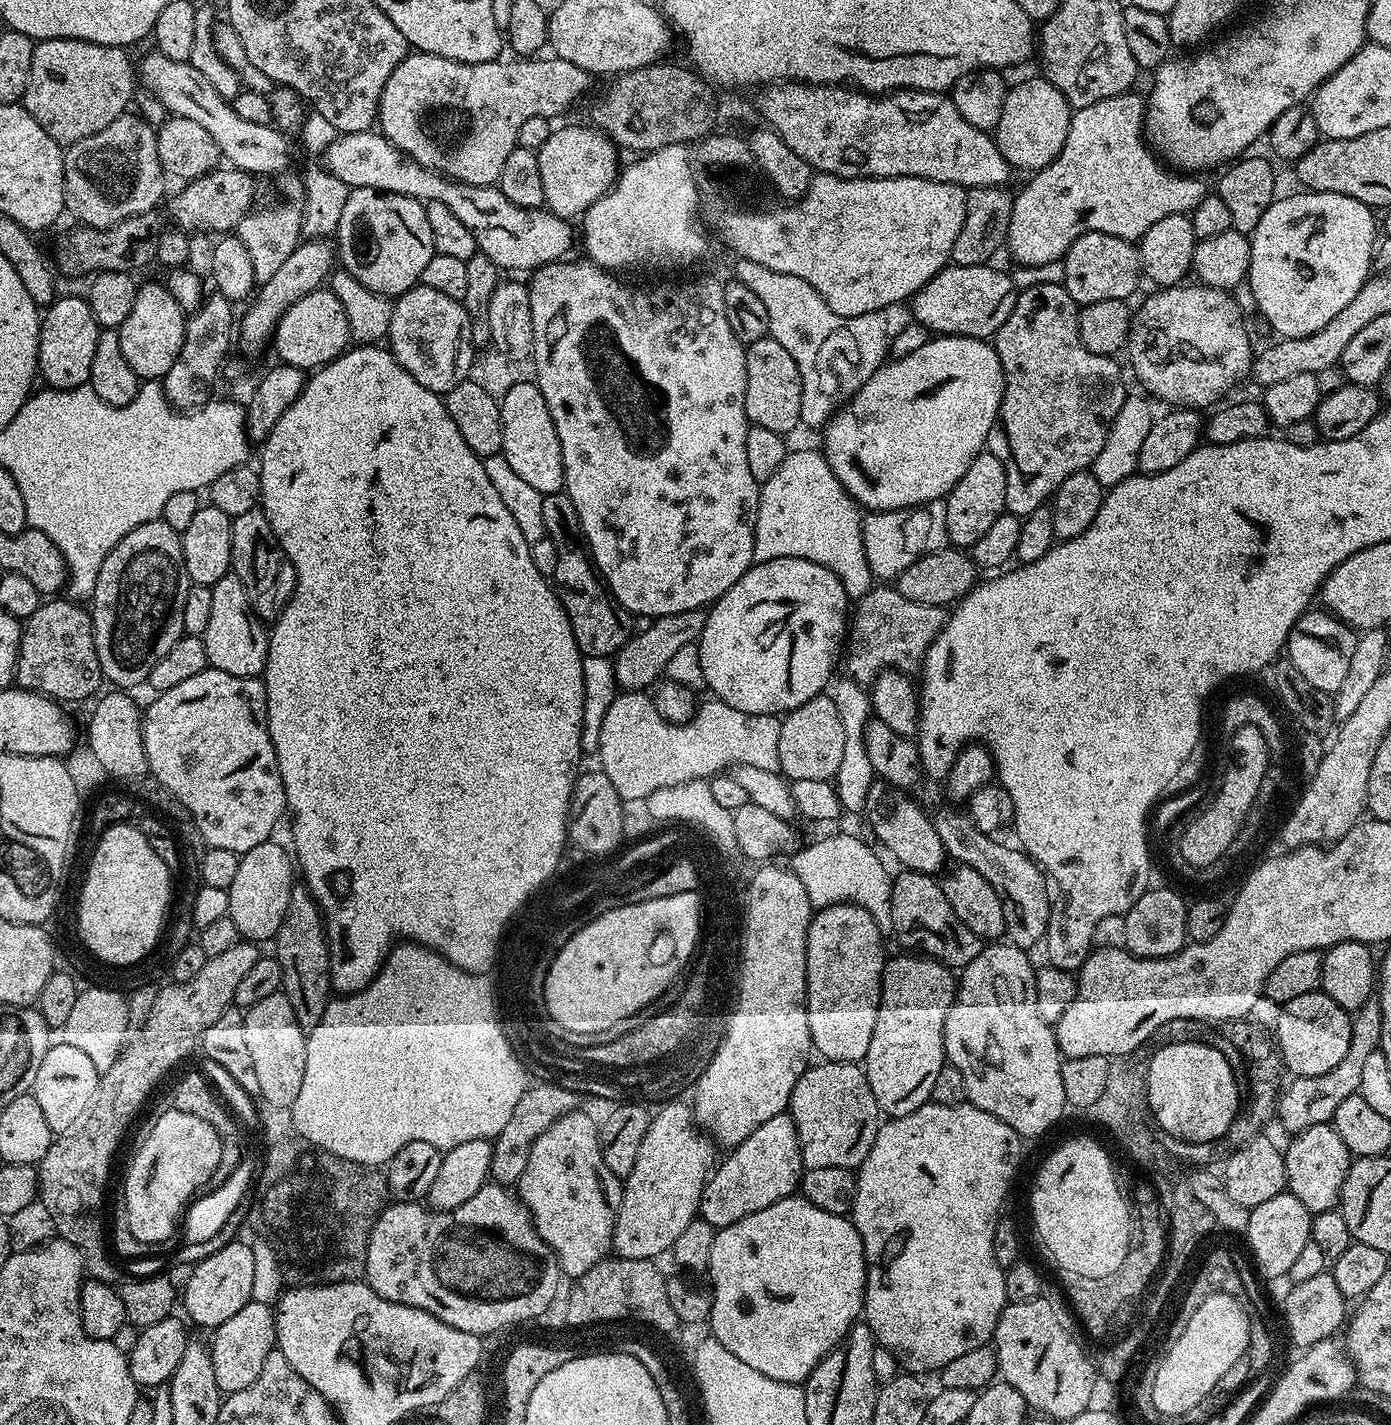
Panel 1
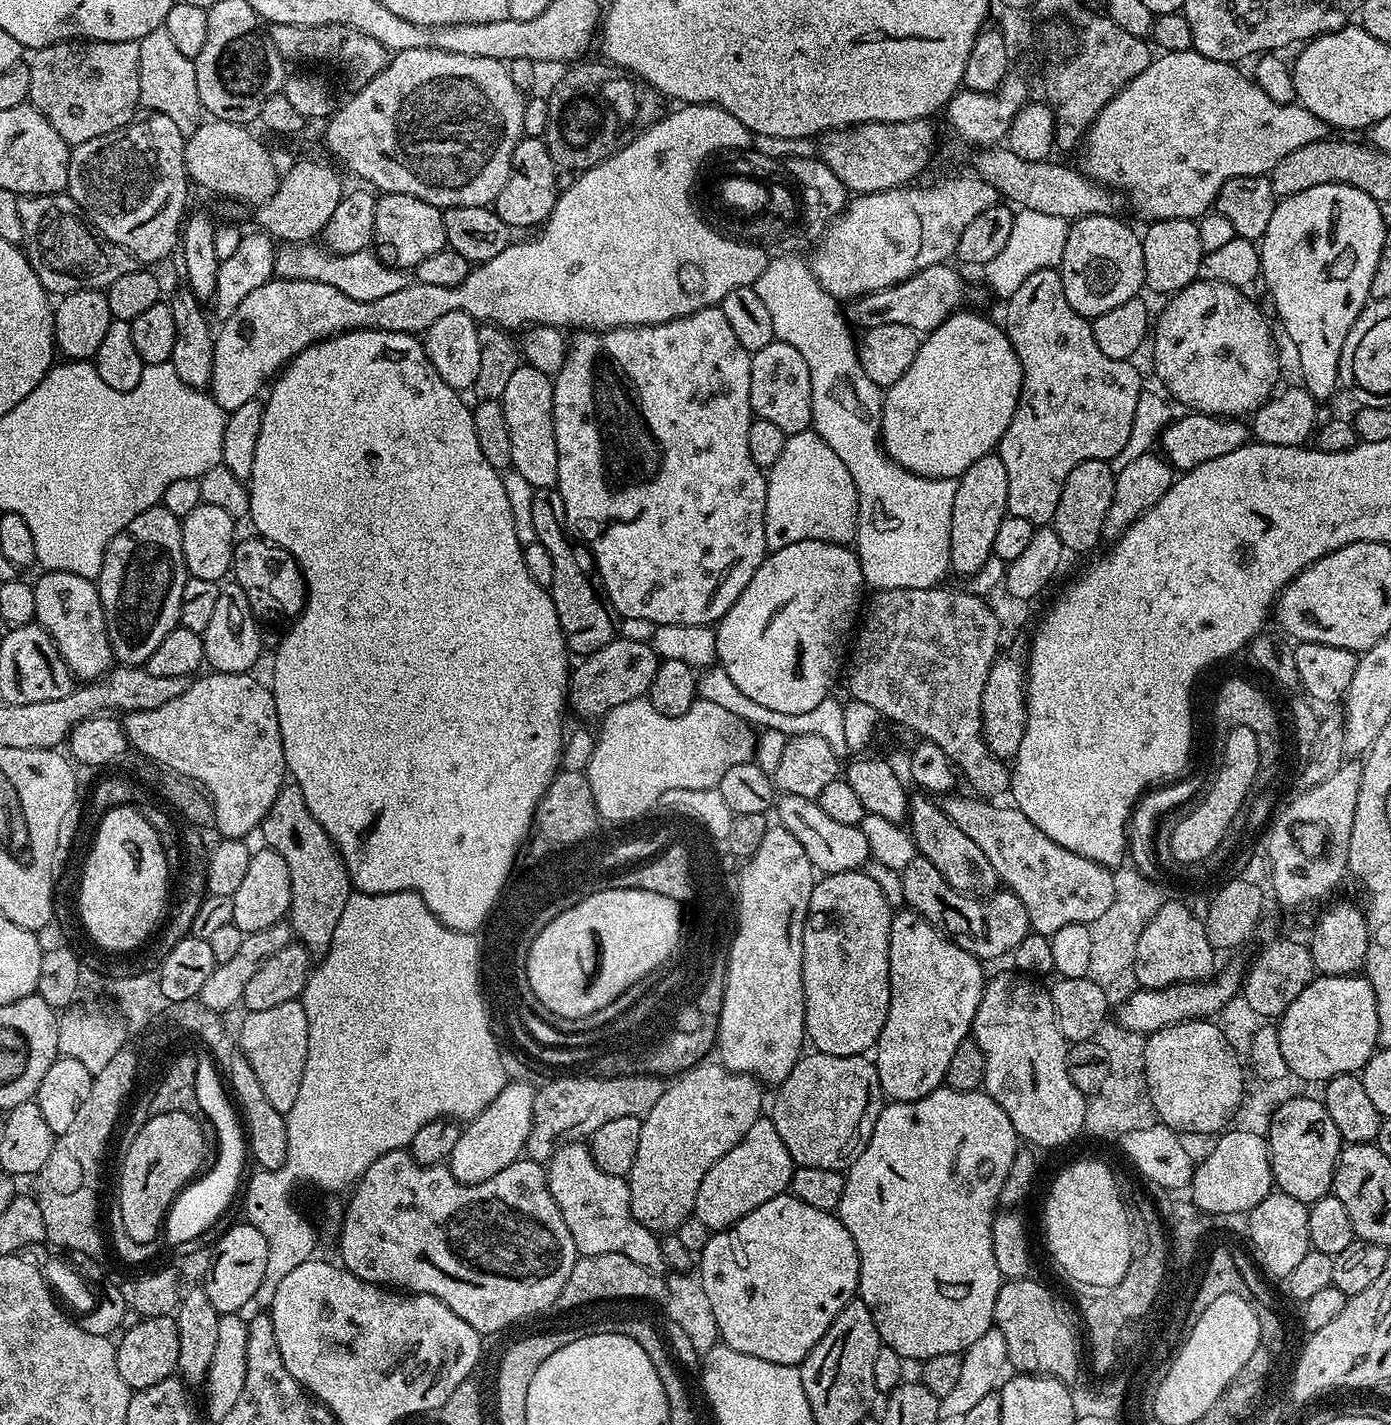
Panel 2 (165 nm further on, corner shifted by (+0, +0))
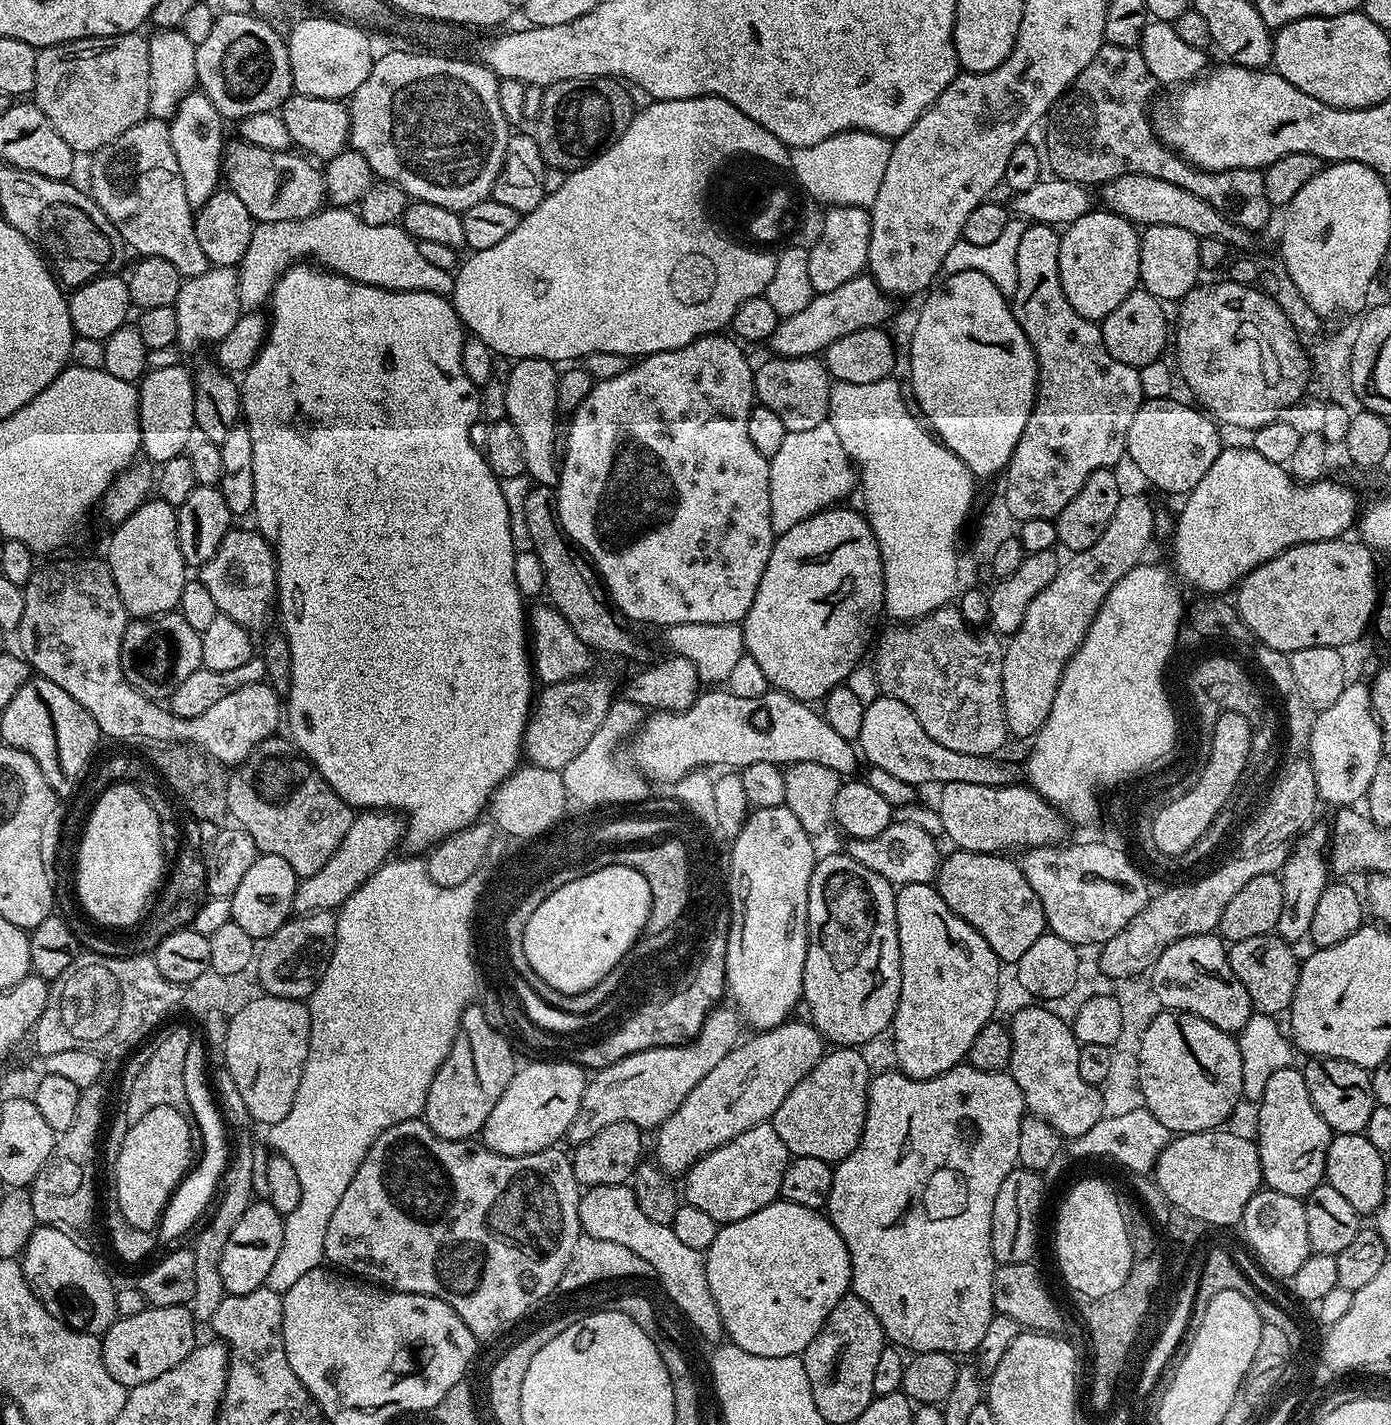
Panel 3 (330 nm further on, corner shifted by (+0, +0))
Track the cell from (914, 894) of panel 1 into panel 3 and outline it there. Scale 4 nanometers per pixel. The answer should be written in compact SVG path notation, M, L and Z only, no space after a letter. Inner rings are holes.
M952 850L940 862L934 887L940 893L942 902L958 914L994 950L994 954L1005 965L1015 965L1026 950L1046 932L1042 902L1034 894L1026 874L1022 874L1019 863L1004 854L990 852L962 852Z

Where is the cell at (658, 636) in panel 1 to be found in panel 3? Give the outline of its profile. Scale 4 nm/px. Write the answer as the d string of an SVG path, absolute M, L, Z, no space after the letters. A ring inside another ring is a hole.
M594 675L574 677L572 680L560 681L557 684L550 684L539 689L532 711L528 714L528 724L524 727L524 747L522 749L523 755L527 759L529 756L532 759L529 761L535 767L564 769L568 762L573 761L578 754L582 753L582 750L586 749L590 738L593 738L594 734L598 732L598 728L602 726L614 701L614 694L612 694L612 684L606 677Z

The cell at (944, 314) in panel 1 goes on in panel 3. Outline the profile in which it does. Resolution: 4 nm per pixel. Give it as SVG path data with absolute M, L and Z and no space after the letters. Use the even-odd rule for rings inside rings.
M855 276L835 290L813 295L810 303L798 310L798 314L783 317L772 335L771 351L778 356L816 356L823 353L830 342L838 342L842 334L887 325L887 320L892 316L892 304L893 297L878 287L871 276Z

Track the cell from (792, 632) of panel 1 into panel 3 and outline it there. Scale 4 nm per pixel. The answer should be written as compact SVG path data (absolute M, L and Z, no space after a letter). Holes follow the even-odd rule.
M833 506L824 509L823 512L814 514L810 518L806 518L802 522L798 522L798 526L790 526L790 530L786 530L786 534L776 536L772 542L770 550L770 562L766 562L766 570L762 574L762 578L758 582L758 590L754 594L754 602L750 606L750 610L744 615L742 627L744 629L744 650L747 659L756 663L756 668L769 680L771 687L778 692L784 692L788 696L793 696L795 700L805 702L820 702L827 696L828 692L836 687L843 685L847 681L848 676L856 668L861 667L864 651L868 648L868 643L873 643L872 631L876 628L880 616L884 612L884 567L882 566L882 558L878 550L878 542L874 538L874 530L868 524L863 511L852 508L844 508L848 506Z

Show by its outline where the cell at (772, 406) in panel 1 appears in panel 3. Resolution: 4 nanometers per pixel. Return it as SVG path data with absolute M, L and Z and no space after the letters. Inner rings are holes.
M773 355L764 365L755 369L752 381L756 387L755 399L766 410L774 410L788 432L810 430L822 426L830 410L830 390L834 383L828 375L823 359L816 356Z

